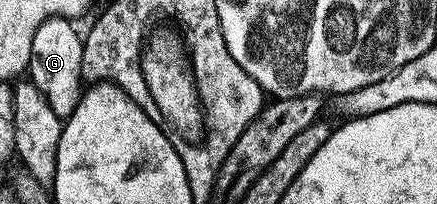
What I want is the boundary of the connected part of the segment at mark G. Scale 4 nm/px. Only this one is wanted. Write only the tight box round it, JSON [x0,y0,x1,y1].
[28,18,84,120]

